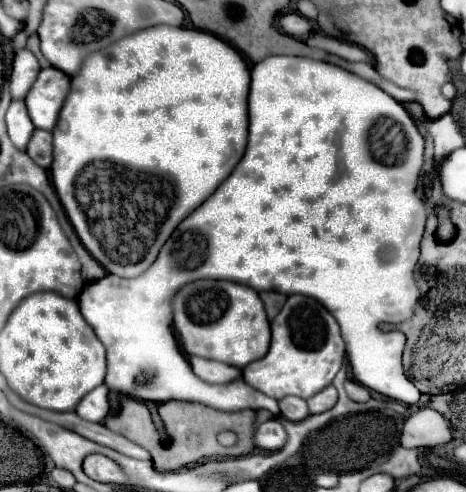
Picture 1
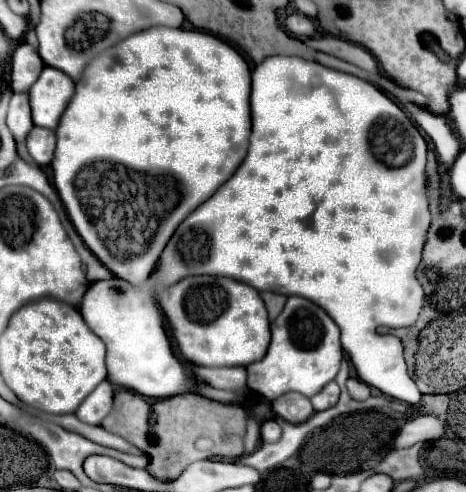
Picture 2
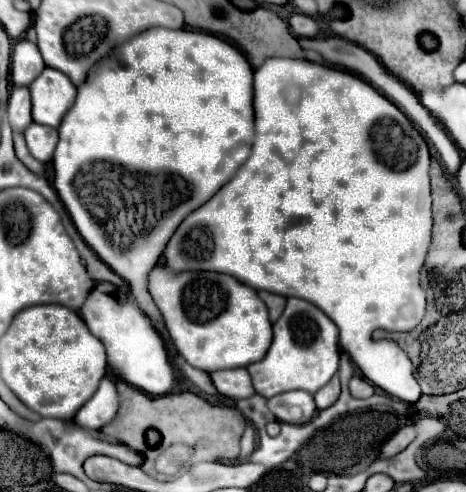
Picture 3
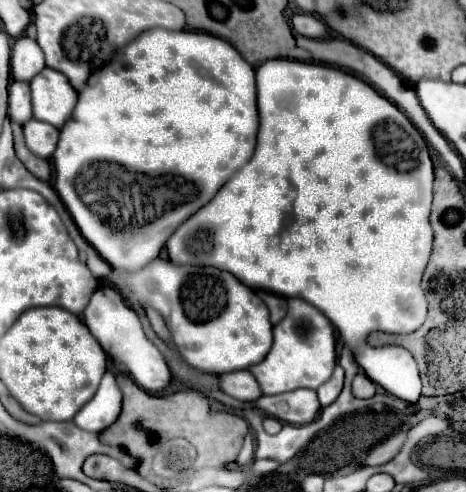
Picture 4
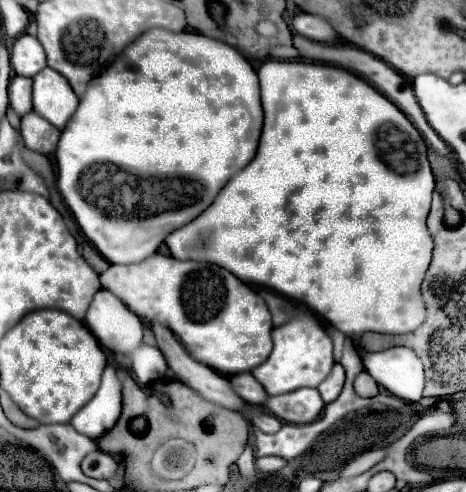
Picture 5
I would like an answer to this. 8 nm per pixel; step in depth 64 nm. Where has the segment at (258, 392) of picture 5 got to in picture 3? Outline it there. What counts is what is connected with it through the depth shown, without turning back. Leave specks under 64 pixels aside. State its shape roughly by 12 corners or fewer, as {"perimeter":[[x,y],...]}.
{"perimeter":[[246,368],[210,374],[220,394],[242,400],[256,394]]}

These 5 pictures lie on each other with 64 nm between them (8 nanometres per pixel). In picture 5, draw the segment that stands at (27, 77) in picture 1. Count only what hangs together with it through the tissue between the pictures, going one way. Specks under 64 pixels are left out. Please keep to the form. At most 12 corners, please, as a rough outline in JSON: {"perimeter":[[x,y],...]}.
{"perimeter":[[30,34],[16,38],[10,56],[20,76],[46,68],[46,52]]}

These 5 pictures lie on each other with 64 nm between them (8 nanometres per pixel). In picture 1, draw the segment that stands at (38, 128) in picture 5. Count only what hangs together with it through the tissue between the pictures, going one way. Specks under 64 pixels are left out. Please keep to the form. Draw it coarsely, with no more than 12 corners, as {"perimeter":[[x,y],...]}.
{"perimeter":[[34,130],[28,156],[42,168],[52,164],[52,132]]}

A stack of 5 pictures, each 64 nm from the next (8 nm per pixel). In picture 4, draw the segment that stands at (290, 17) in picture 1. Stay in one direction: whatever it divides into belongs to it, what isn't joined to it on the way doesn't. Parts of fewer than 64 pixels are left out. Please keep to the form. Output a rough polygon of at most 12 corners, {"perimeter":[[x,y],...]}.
{"perimeter":[[314,14],[292,16],[296,34],[326,38],[326,24]]}

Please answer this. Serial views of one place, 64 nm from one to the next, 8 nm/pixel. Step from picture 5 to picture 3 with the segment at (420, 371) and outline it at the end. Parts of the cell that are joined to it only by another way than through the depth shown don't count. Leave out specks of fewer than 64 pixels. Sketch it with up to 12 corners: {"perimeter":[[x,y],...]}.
{"perimeter":[[254,72],[252,154],[164,256],[316,304],[418,402],[430,154],[368,82]]}

